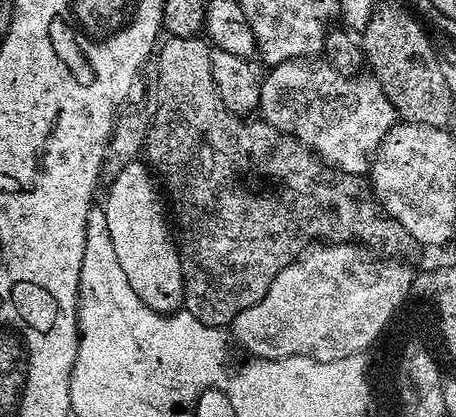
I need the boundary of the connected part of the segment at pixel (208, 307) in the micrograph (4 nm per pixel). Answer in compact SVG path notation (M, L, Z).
M180 37L168 38L167 46L158 54L159 57L159 77L165 91L161 101L156 108L155 117L151 123L150 133L144 145L144 154L149 162L150 168L164 173L165 185L175 185L175 195L169 199L173 210L173 215L177 217L178 247L180 261L183 269L183 280L185 282L185 309L192 313L198 321L206 325L216 327L227 327L241 311L253 307L269 291L273 279L285 267L292 265L299 254L303 252L305 243L315 243L320 239L330 239L335 243L358 243L372 251L378 251L387 259L411 259L417 250L417 242L401 223L397 223L392 217L386 216L383 206L375 200L370 180L366 176L358 173L346 173L340 169L334 169L331 165L326 165L324 161L316 157L315 152L307 146L302 145L295 137L290 137L288 133L283 133L277 127L273 127L268 121L262 119L248 119L232 113L225 107L225 104L218 95L218 88L215 86L213 68L210 66L211 49L208 42L202 38L181 39Z

